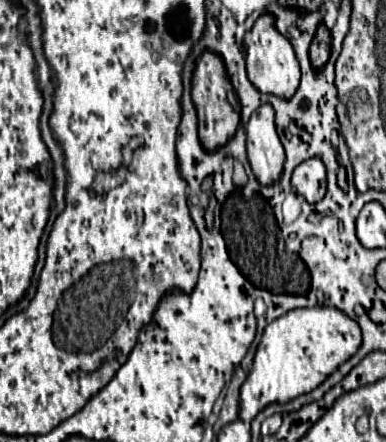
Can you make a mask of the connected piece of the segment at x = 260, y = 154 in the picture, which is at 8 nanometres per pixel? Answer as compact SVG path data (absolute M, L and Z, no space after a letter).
M271 104L259 106L247 122L247 156L261 184L271 184L283 174L285 152L275 130L275 112Z

